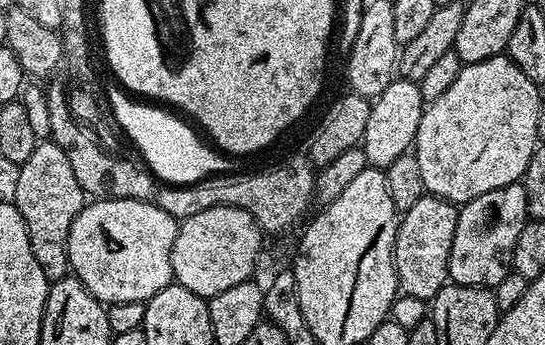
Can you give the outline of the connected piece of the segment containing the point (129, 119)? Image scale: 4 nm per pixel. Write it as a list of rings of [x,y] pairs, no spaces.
[[[117,89],[110,94],[110,104],[108,100],[109,109],[114,109],[113,121],[118,121],[123,132],[134,141],[135,148],[142,153],[141,161],[155,179],[177,187],[188,186],[191,182],[199,182],[202,178],[209,178],[211,174],[227,169],[227,155],[219,152],[213,145],[207,144],[203,135],[189,121],[183,120],[169,109],[135,100],[125,89]]]

